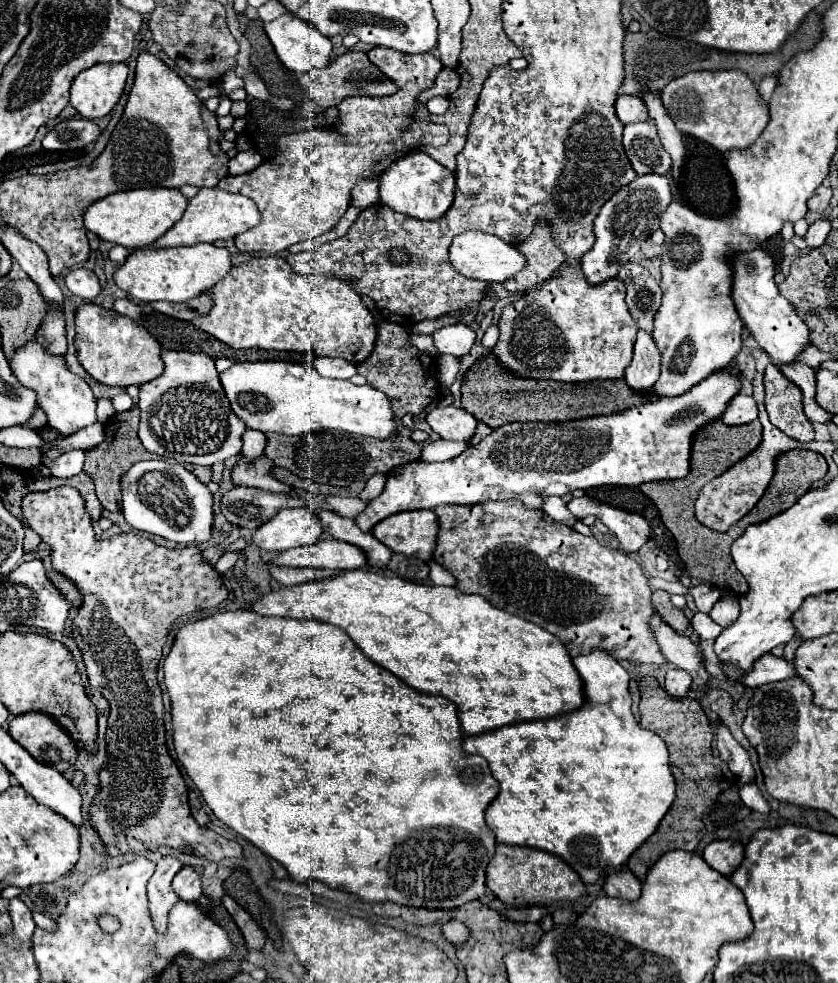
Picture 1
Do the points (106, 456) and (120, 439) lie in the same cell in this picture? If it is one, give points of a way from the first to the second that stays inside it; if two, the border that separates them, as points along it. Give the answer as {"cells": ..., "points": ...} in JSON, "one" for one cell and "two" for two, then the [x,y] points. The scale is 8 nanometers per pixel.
{"cells":"one","points":[[111,449]]}

